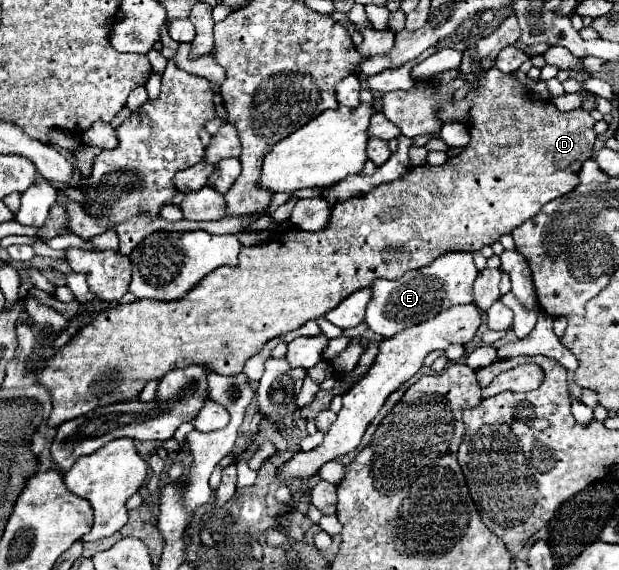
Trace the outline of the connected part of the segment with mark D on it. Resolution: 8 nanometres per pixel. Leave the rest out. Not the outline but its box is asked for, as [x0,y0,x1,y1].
[37,67,597,427]

